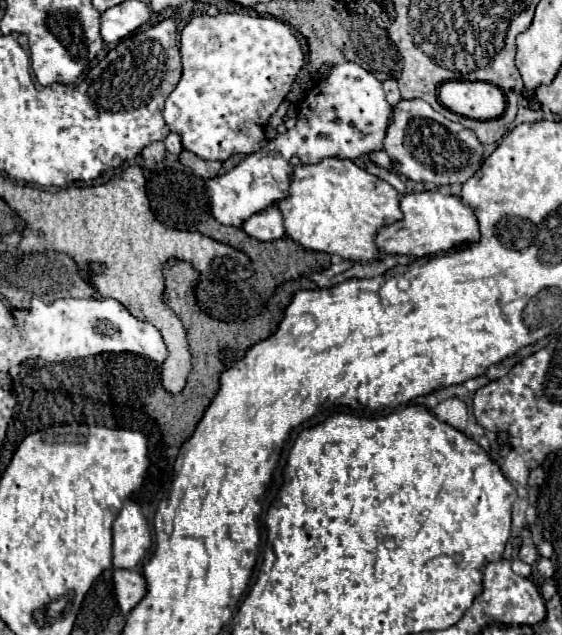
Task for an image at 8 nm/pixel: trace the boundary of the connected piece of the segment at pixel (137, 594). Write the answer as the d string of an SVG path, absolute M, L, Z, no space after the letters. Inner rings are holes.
M128 569L114 571L114 587L116 587L118 605L124 615L128 615L148 593L146 577L138 571L128 571Z

